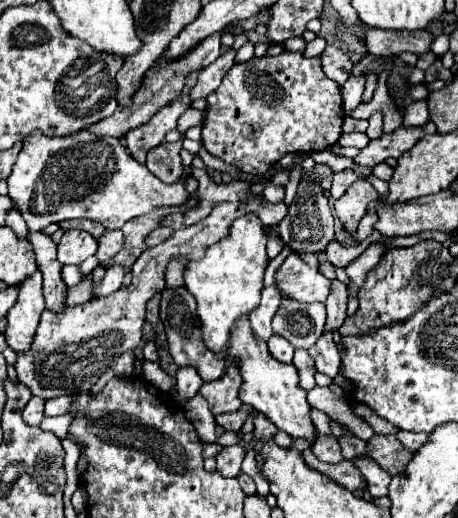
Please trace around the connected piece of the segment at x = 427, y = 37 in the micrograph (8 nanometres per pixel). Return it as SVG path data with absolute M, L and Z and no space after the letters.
M368 28L366 34L366 44L368 52L376 56L390 56L390 54L400 54L400 52L412 52L416 56L422 56L430 52L430 44L434 42L432 32L428 30L372 30Z

